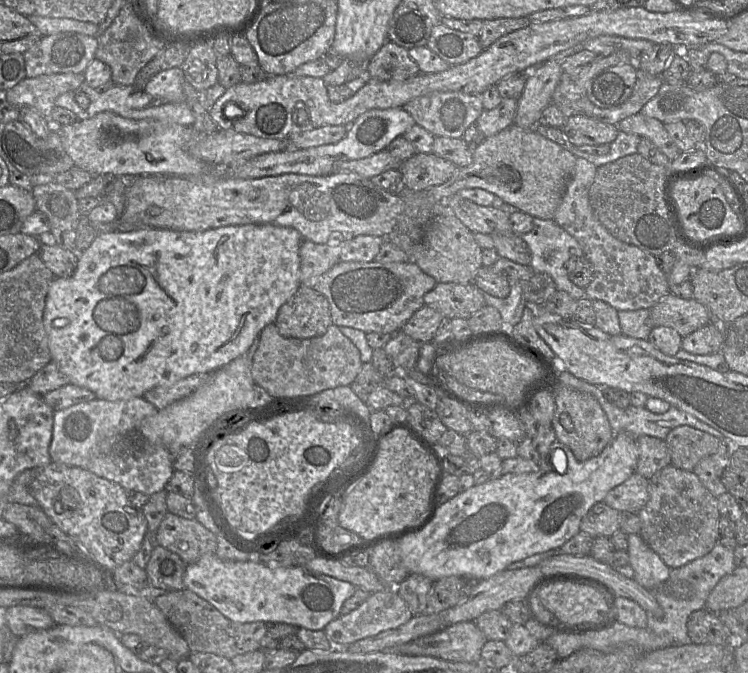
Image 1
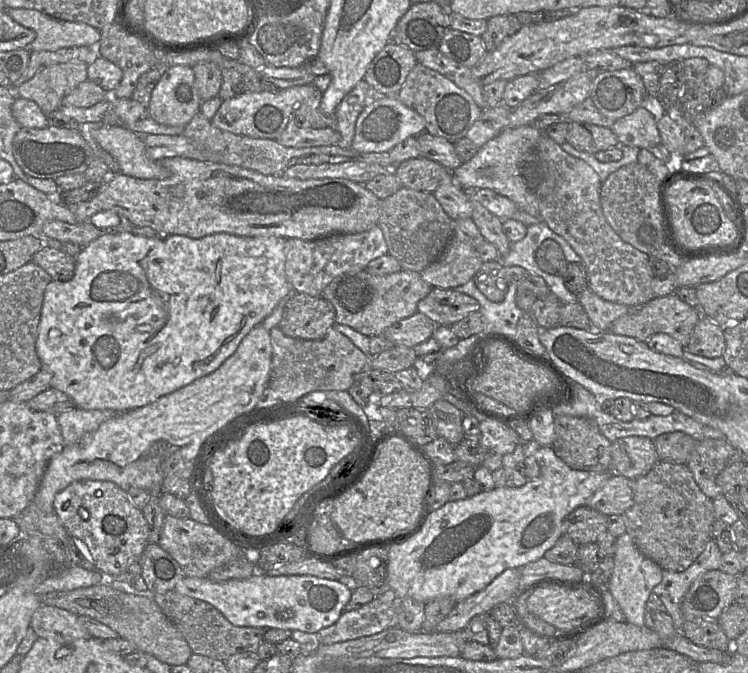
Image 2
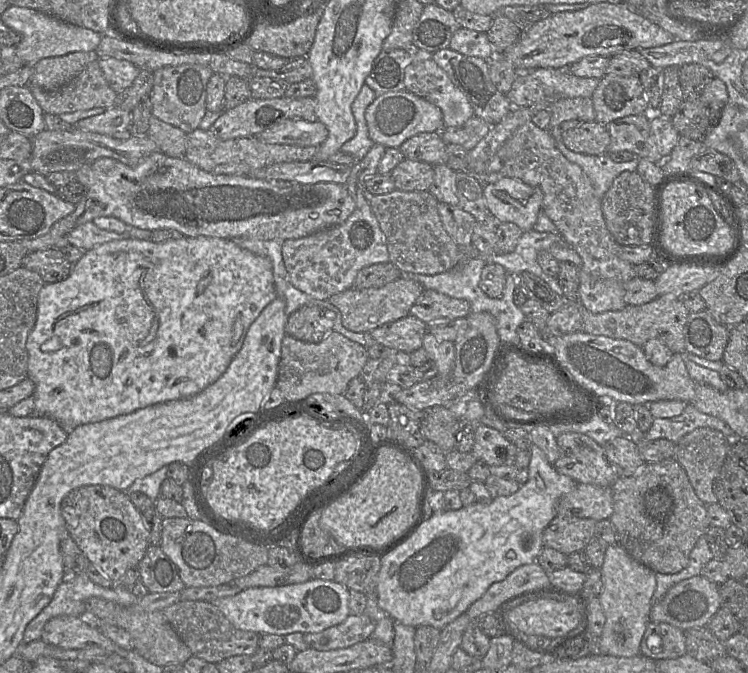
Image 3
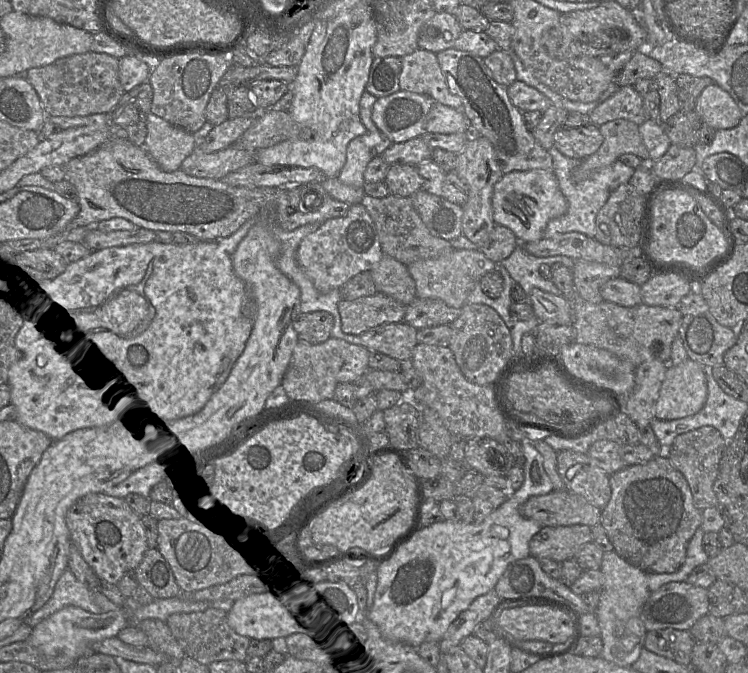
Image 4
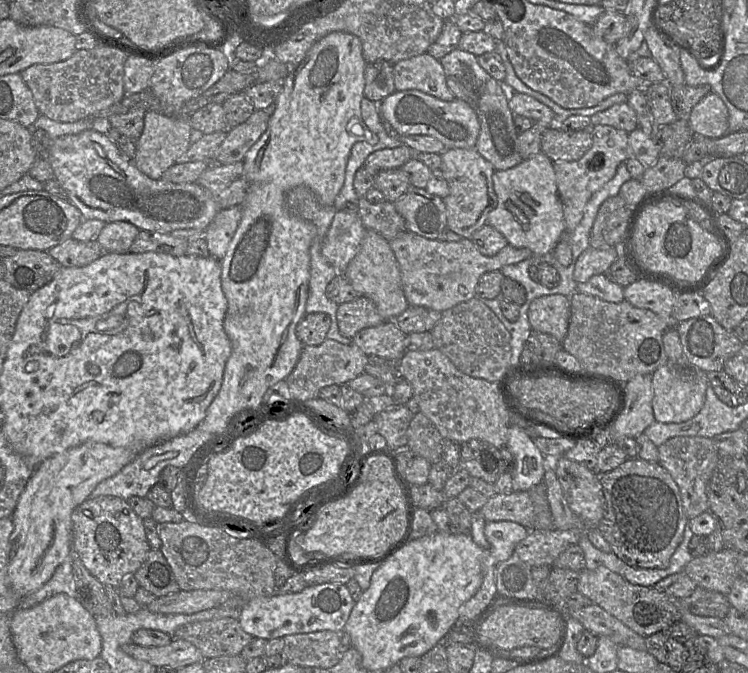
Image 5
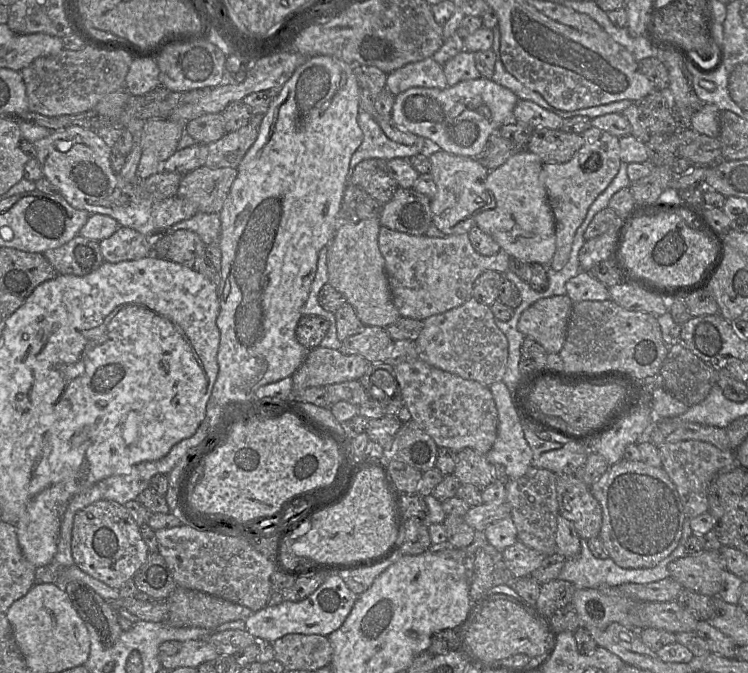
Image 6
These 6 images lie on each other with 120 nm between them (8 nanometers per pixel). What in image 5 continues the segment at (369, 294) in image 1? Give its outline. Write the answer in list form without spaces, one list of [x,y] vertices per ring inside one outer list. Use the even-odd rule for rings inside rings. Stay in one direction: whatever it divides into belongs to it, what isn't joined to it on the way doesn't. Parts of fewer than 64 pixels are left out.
[[[365,296],[340,304],[336,316],[340,334],[347,338],[353,338],[360,330],[386,321],[379,314],[375,303]]]

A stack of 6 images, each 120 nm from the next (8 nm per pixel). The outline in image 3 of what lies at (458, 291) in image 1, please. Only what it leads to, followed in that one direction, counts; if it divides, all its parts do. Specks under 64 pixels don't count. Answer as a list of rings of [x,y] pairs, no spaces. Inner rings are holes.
[[[424,290],[410,309],[410,315],[426,324],[467,318],[470,313],[471,306],[466,300],[453,298],[435,290]]]

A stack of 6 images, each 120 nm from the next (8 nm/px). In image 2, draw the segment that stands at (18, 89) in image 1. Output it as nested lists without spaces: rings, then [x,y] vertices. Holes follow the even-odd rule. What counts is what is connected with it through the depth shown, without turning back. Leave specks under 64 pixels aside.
[[[80,60],[52,64],[39,69],[25,83],[11,88],[15,96],[36,102],[45,114],[50,114],[62,106],[65,96],[88,79],[87,70],[88,65]]]

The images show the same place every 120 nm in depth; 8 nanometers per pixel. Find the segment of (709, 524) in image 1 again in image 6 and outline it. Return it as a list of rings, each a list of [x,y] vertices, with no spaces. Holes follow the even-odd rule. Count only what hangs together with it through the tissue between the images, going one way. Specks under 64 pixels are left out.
[[[621,459],[608,467],[592,485],[590,491],[602,508],[599,538],[608,556],[622,568],[653,568],[678,546],[687,519],[676,486],[662,467],[643,461]]]

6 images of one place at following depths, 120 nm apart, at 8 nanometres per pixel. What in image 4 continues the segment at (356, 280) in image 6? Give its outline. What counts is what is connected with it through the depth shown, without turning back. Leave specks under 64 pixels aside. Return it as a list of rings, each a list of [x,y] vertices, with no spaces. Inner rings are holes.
[[[383,254],[379,263],[370,270],[377,293],[383,293],[408,306],[416,297],[416,285],[407,266]]]

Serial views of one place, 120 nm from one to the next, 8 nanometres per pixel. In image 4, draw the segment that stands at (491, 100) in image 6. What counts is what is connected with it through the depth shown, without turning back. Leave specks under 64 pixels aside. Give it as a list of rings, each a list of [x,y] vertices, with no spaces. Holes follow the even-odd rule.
[[[399,90],[376,100],[372,120],[392,143],[402,143],[426,133],[454,134],[470,132],[470,123],[462,110],[441,104],[430,96]]]

